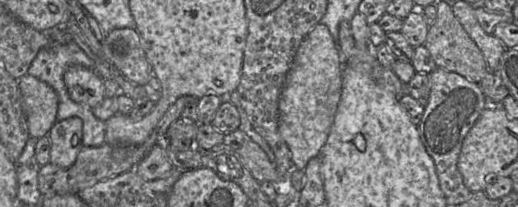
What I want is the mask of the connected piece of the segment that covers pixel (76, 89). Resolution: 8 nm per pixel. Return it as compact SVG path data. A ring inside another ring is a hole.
M72 65L64 73L64 81L70 97L91 108L98 106L106 97L104 80L93 70Z

